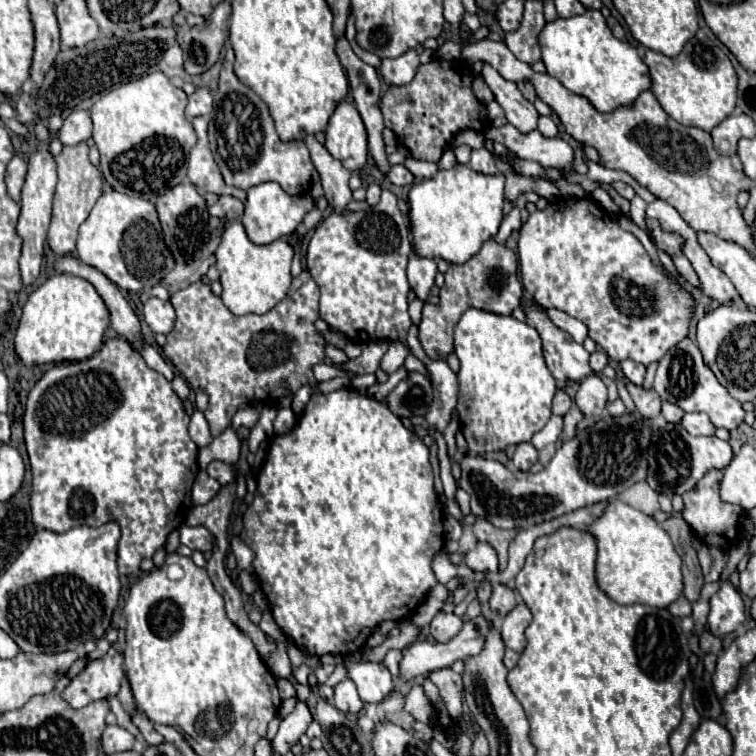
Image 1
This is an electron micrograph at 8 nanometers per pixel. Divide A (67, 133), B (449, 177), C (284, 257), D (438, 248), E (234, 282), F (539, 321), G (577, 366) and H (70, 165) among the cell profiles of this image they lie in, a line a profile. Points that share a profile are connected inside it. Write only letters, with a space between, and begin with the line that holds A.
A
B D
C E
F G
H

